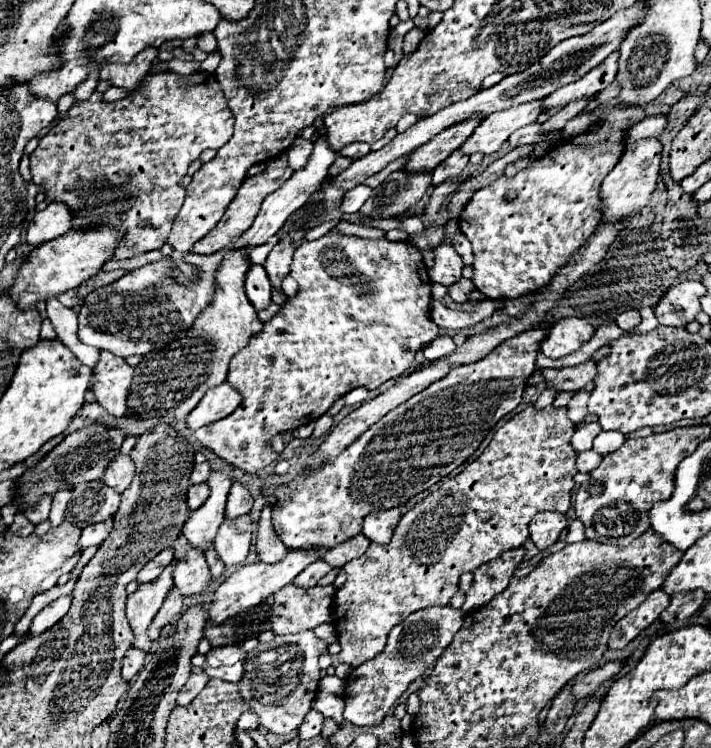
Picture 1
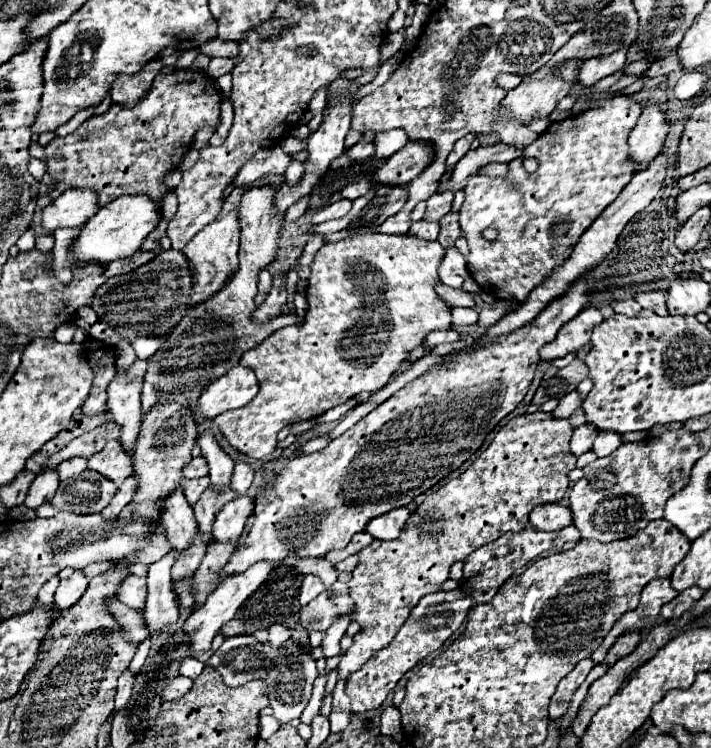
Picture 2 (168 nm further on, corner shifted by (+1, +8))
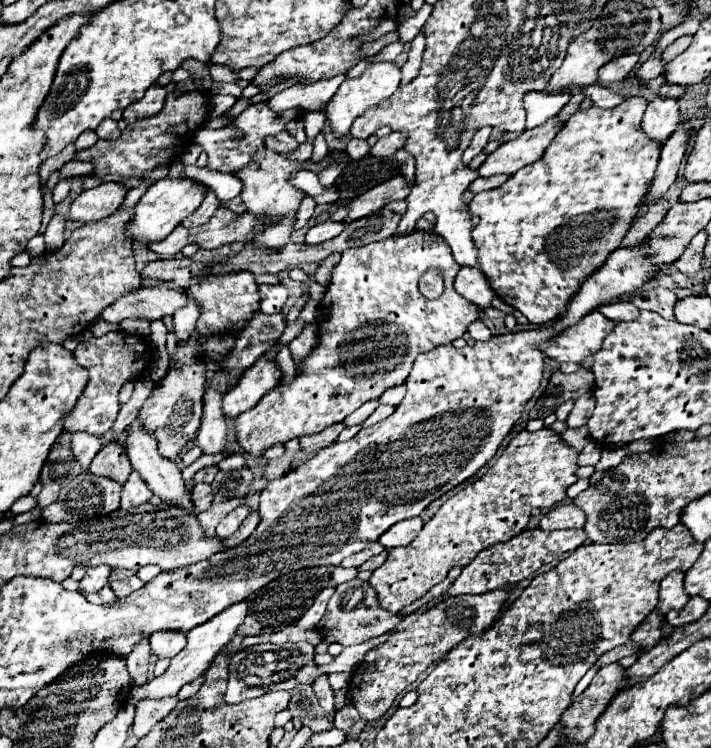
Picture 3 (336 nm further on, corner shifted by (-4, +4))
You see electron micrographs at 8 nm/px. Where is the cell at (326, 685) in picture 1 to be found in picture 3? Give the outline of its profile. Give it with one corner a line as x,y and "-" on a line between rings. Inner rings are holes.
345,705
343,709
339,709
339,711
335,713
335,727
337,727
337,729
347,731
347,729
353,727
355,721
359,721
359,713
357,713
357,709
355,709
353,705

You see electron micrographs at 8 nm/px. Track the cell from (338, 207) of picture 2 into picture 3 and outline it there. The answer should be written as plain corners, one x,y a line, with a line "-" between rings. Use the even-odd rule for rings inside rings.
325,221
325,223
313,225
313,227
307,231
305,243
307,243
307,245
317,245
317,243
329,241
329,239
337,237
337,235
343,231
343,227
345,227
345,223
333,223
333,221

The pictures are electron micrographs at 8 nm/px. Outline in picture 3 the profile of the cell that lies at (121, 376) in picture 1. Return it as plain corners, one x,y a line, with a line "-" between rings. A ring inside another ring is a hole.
135,419
135,421
131,423
131,427
127,429
127,433
129,433
129,437
127,437
125,449
127,449
129,461
131,461
133,469
141,473
141,477
145,479
145,483
149,485
149,489
151,489
157,497
161,497
163,501
167,501
167,503
171,503
171,505
179,505
179,507
185,509
185,511
195,511
195,507
193,507
193,503
191,503
191,495
187,493
185,483
183,483
183,479
181,479
181,465
179,465
177,461
169,461
167,457
161,457
161,453
159,453
159,449
157,449
157,441
155,441
149,433
145,433
145,429
143,429
143,425
141,425
139,419

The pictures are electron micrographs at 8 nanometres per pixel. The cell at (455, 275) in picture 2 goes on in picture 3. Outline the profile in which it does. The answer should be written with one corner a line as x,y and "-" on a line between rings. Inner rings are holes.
463,267
459,271
455,279
455,291
479,309
491,307
491,299
495,297
493,289
489,287
489,281
485,281
485,275
473,267

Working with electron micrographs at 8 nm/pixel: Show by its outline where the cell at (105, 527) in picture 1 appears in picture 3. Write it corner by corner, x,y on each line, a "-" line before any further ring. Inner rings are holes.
133,471
121,491
121,509
129,511
129,509
149,501
151,497
153,497
153,493
145,485
145,481
141,481
141,475
137,471

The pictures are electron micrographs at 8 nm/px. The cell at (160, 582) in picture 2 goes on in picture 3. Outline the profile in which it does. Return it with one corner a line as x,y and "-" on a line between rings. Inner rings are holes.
159,631
151,635
151,653
159,659
171,659
185,647
185,633
181,631

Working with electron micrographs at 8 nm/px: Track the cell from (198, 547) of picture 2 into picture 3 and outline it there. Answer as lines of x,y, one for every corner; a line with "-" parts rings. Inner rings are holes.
235,497
235,499
229,499
229,501
225,501
225,503
213,505
211,509
203,511
203,513
199,515
199,521
201,521
205,533
207,533
207,535
209,535
209,533
215,535
215,527
217,527
217,523
219,523
231,509
235,509
235,507
241,505
241,503
247,503
247,497
243,497
243,499

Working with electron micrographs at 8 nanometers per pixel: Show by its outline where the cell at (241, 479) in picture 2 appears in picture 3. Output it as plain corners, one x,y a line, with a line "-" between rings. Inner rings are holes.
231,453
217,467
219,469
241,469
241,467
245,467
245,457
237,455
237,453

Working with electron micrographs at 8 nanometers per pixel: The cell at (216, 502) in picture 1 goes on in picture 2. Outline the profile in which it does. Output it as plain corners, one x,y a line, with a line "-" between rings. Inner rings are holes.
202,433
198,437
198,447
202,449
202,455
208,461
208,469
210,469
208,477
212,481
210,487
212,489
226,489
232,479
234,461
218,447
212,433

